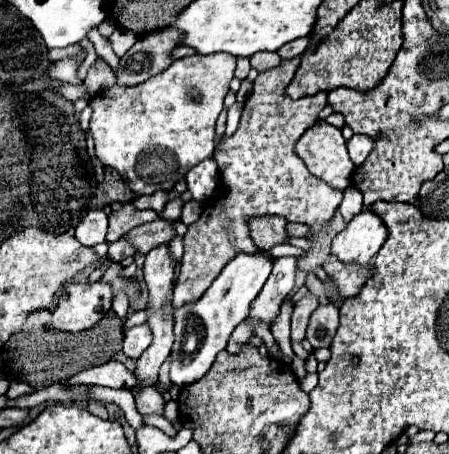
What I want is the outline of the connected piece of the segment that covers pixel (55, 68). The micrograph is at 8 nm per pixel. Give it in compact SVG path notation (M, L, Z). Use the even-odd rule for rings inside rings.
M72 59L56 61L56 63L52 65L52 69L48 71L48 75L54 77L54 79L72 83L72 85L80 85L80 83L82 83L82 81L76 77L76 61L72 61Z

